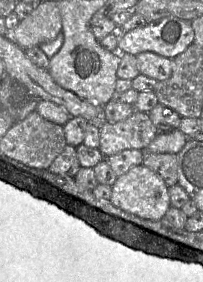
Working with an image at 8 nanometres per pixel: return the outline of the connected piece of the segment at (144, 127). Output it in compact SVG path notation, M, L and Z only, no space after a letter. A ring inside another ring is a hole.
M135 110L124 121L101 124L99 150L104 157L129 149L146 150L158 133L149 114Z

